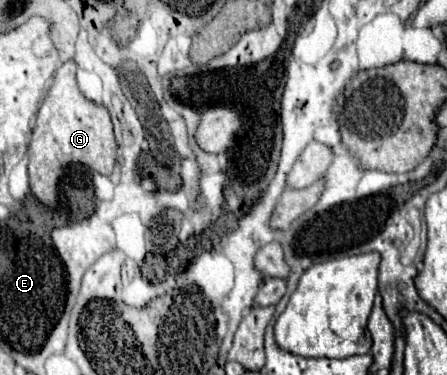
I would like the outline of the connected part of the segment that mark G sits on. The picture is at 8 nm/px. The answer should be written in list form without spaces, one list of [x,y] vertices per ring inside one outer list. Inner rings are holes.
[[[68,60],[56,70],[54,82],[40,104],[32,130],[32,142],[28,146],[30,190],[42,204],[50,208],[58,204],[58,180],[62,176],[62,168],[72,162],[86,164],[96,172],[110,176],[116,166],[116,140],[108,110],[88,100],[80,88],[76,88],[76,62]]]

